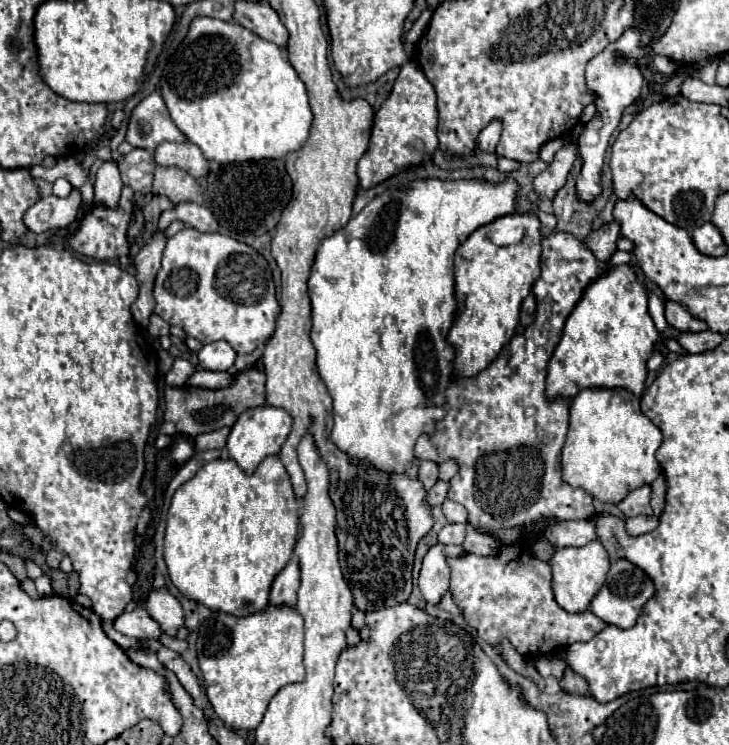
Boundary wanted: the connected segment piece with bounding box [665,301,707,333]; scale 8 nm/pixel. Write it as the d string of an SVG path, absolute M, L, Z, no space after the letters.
M667 301L665 303L665 317L667 317L667 323L681 331L681 333L701 333L701 331L707 331L707 325L699 319L695 319L693 315L689 315L679 303L673 303L673 301Z

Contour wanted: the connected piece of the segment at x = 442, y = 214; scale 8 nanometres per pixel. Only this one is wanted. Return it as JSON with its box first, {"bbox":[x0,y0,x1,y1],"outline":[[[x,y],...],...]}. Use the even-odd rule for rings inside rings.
{"bbox":[309,179,515,473],"outline":[[[507,179],[499,185],[491,185],[487,181],[417,181],[407,191],[387,191],[381,197],[375,197],[359,215],[355,215],[345,229],[337,231],[335,235],[321,241],[315,263],[311,267],[311,281],[309,281],[309,297],[311,297],[311,341],[317,351],[317,371],[321,379],[325,381],[329,395],[333,399],[333,433],[331,441],[349,455],[349,459],[355,465],[373,465],[375,469],[381,469],[385,473],[405,473],[409,467],[417,465],[413,447],[421,435],[433,435],[433,429],[437,421],[445,417],[445,389],[449,385],[451,373],[453,373],[453,359],[455,349],[447,341],[449,329],[453,327],[455,315],[457,315],[457,299],[455,299],[455,271],[453,271],[453,255],[463,239],[467,239],[477,227],[491,223],[493,219],[515,213],[515,181]]]}

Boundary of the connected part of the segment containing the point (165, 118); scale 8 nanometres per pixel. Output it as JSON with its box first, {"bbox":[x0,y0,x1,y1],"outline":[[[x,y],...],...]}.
{"bbox":[125,91,185,151],"outline":[[[153,91],[133,109],[125,139],[133,147],[155,151],[155,147],[163,141],[185,141],[185,135],[171,121],[161,95]]]}

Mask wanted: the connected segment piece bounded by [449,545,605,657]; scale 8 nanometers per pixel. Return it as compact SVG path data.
M519 545L501 547L501 551L495 557L479 557L473 553L465 553L463 557L449 559L449 567L451 567L451 593L455 603L463 609L465 621L477 629L483 641L487 641L493 647L497 647L501 639L509 639L511 645L521 655L537 657L555 647L567 647L577 641L581 643L591 641L599 631L605 629L605 623L599 617L595 617L589 609L583 613L567 613L565 609L561 609L551 591L549 563L531 557Z

